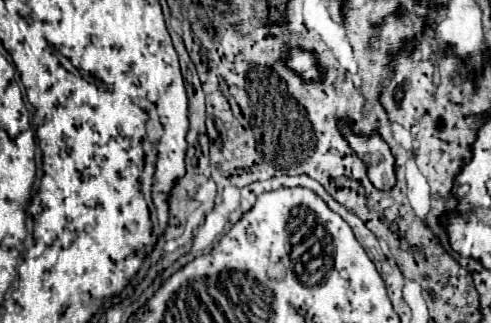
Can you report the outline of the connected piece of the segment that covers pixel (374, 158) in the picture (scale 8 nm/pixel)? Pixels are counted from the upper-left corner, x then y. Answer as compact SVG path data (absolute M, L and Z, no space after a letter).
M341 118L337 122L337 128L345 142L351 146L351 150L365 162L367 176L371 184L377 190L391 190L397 184L397 172L395 172L395 156L389 148L389 144L381 138L379 132L375 134L357 134L351 128L349 118Z

